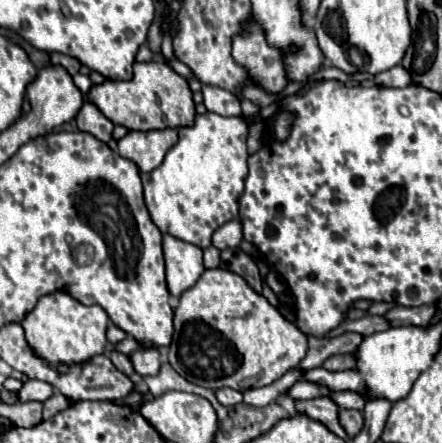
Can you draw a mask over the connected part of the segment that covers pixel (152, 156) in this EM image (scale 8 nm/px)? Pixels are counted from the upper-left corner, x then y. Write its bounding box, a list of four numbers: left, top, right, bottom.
[118,129,178,171]

